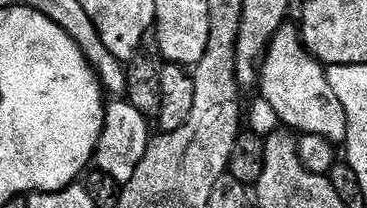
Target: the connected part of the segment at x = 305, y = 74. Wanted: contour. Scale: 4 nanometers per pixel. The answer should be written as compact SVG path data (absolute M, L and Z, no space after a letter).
M284 24L265 49L259 75L259 94L275 108L275 115L282 127L298 135L323 136L334 144L344 143L347 136L347 112L335 96L335 88L329 83L329 71L314 54L309 53L301 31L296 25Z

